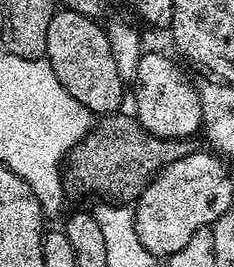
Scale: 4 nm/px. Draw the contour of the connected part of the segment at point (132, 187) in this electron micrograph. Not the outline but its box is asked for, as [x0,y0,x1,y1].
[62,114,194,205]

